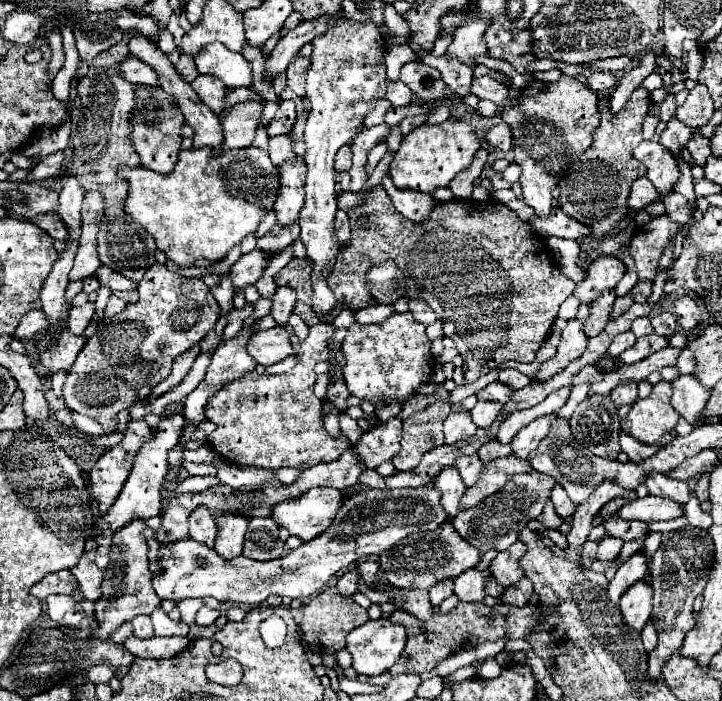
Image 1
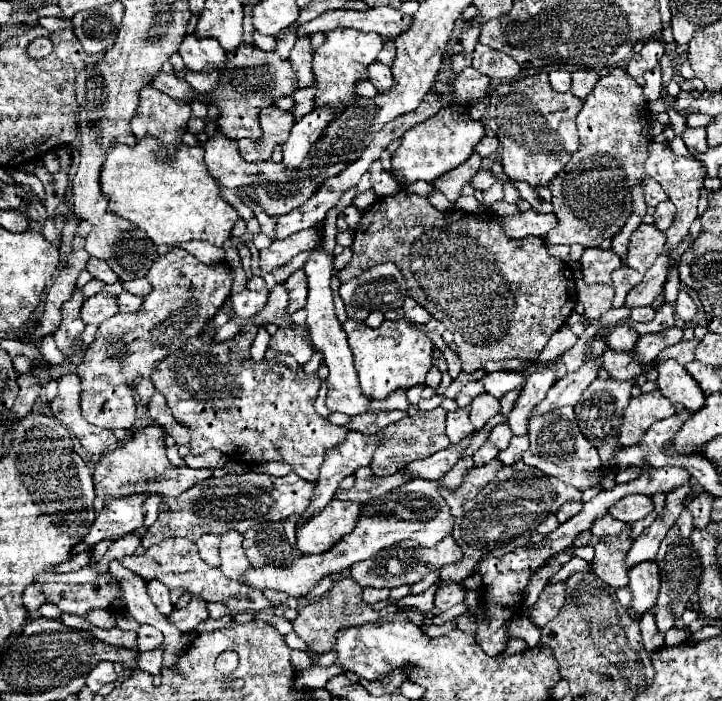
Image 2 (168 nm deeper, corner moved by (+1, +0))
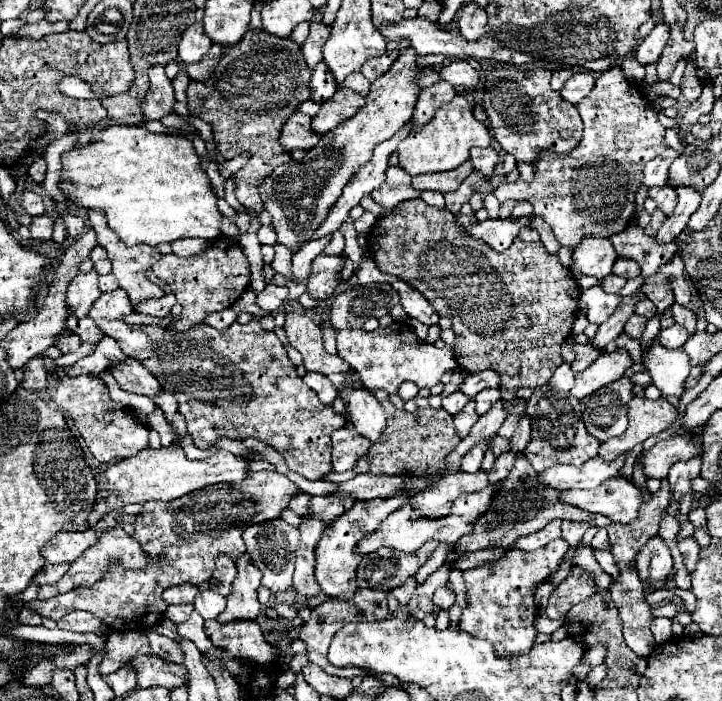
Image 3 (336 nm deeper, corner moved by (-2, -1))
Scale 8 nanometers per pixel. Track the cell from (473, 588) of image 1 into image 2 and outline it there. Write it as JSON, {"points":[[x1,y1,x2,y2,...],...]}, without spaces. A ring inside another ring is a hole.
{"points":[[452,583,452,585,444,585,440,587,440,591,436,591,436,599,434,599,434,607,444,613,446,609,454,607,456,603,464,601,468,589,462,583]]}

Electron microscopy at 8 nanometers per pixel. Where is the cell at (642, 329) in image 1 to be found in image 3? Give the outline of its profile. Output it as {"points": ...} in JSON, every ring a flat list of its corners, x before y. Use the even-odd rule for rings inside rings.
{"points":[[641,298,641,300,639,300,639,304,637,304,637,308,635,308,635,312,637,312,639,316,653,318,653,316,657,314,657,306,655,306,649,298]]}

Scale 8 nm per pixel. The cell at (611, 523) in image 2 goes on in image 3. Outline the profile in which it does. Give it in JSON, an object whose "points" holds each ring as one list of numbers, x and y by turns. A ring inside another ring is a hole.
{"points":[[523,454,517,456,515,466,513,466,509,478,501,482,501,492,493,500,491,508,483,516,479,516,479,520,475,522,473,532,469,536,465,536,465,538,459,540,457,548,459,548,461,554,485,550,485,548,513,548,515,542,517,542,517,538,521,538,525,534,533,534,533,532,545,528,555,518,559,518,559,520,573,520,573,522,589,522,591,526,597,526,597,528,607,528,611,524,611,520,607,516,589,514,585,510,573,508,569,504,563,504,559,500,561,492,557,492,553,488,537,486,537,484,533,484,533,480,527,480,525,484,521,484,523,482,521,476,535,478,535,470,531,468,529,460,525,460]]}

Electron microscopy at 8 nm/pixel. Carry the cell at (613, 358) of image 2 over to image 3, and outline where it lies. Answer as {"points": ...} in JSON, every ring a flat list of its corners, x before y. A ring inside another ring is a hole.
{"points":[[621,334,615,342,617,342,617,346,623,346,623,348,629,352,629,356,631,356,637,364,641,362,641,344,639,344,639,340,633,340,631,336]]}

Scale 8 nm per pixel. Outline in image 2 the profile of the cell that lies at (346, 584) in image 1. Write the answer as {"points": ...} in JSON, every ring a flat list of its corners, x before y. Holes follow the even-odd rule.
{"points":[[364,587,362,589,362,599,366,599,366,603,376,603,376,601,384,601,388,597,390,591,386,589,374,589,374,587]]}

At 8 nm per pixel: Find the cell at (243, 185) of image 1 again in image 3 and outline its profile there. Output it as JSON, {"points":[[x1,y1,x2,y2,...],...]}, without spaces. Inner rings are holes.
{"points":[[115,124,107,130,101,130,95,138,91,138,89,144,63,152,61,166,59,190,63,192,65,202,85,210,105,212,109,218,109,228,113,228,127,246,157,246,161,242,175,242,179,238,203,238,211,242,221,236,217,196,209,186,207,174,201,170,201,162,189,138,151,134,143,126]]}

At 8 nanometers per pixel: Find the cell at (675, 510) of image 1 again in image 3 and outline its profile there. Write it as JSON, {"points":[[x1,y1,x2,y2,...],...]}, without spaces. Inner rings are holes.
{"points":[[613,476,593,490,565,490,561,492,561,500,587,512,603,514,613,522,629,524,637,518,641,492,629,480]]}

